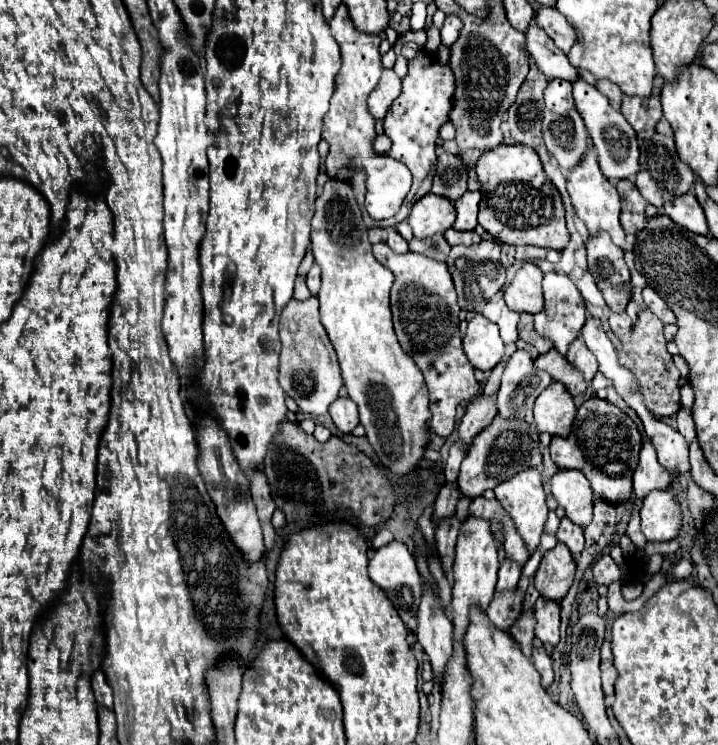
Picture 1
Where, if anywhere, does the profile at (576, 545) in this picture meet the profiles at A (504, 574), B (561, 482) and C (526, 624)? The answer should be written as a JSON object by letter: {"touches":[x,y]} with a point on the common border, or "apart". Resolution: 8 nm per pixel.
{"A":"apart","B":{"touches":[573,522]},"C":"apart"}

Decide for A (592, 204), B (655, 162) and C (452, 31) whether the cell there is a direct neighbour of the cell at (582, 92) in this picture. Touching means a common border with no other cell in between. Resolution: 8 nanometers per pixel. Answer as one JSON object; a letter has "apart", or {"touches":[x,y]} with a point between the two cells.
{"A":{"touches":[598,162]},"B":{"touches":[638,159]},"C":"apart"}

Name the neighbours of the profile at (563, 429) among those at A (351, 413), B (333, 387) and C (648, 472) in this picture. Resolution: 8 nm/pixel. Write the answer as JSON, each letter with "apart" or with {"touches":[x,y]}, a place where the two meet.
{"A":"apart","B":"apart","C":"apart"}

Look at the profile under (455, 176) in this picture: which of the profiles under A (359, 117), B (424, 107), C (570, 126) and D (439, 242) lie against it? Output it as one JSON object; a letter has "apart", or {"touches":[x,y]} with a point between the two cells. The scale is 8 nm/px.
{"A":"apart","B":{"touches":[434,169]},"C":"apart","D":"apart"}

